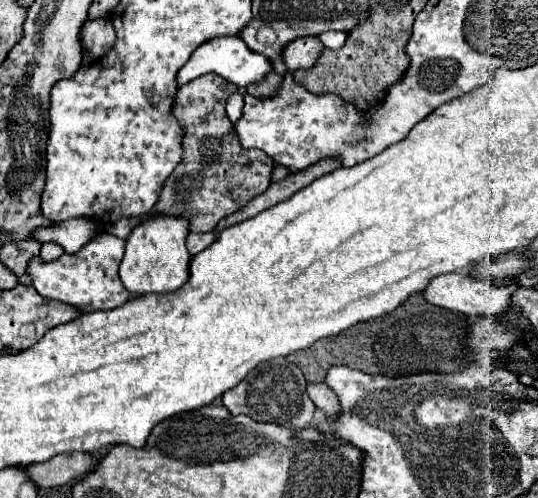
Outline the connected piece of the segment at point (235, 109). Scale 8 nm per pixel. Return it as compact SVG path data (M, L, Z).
M234 92L234 94L228 98L226 104L230 106L230 120L236 122L236 120L240 118L240 110L242 110L242 106L244 106L244 98L242 98L242 94L240 94L240 92Z

